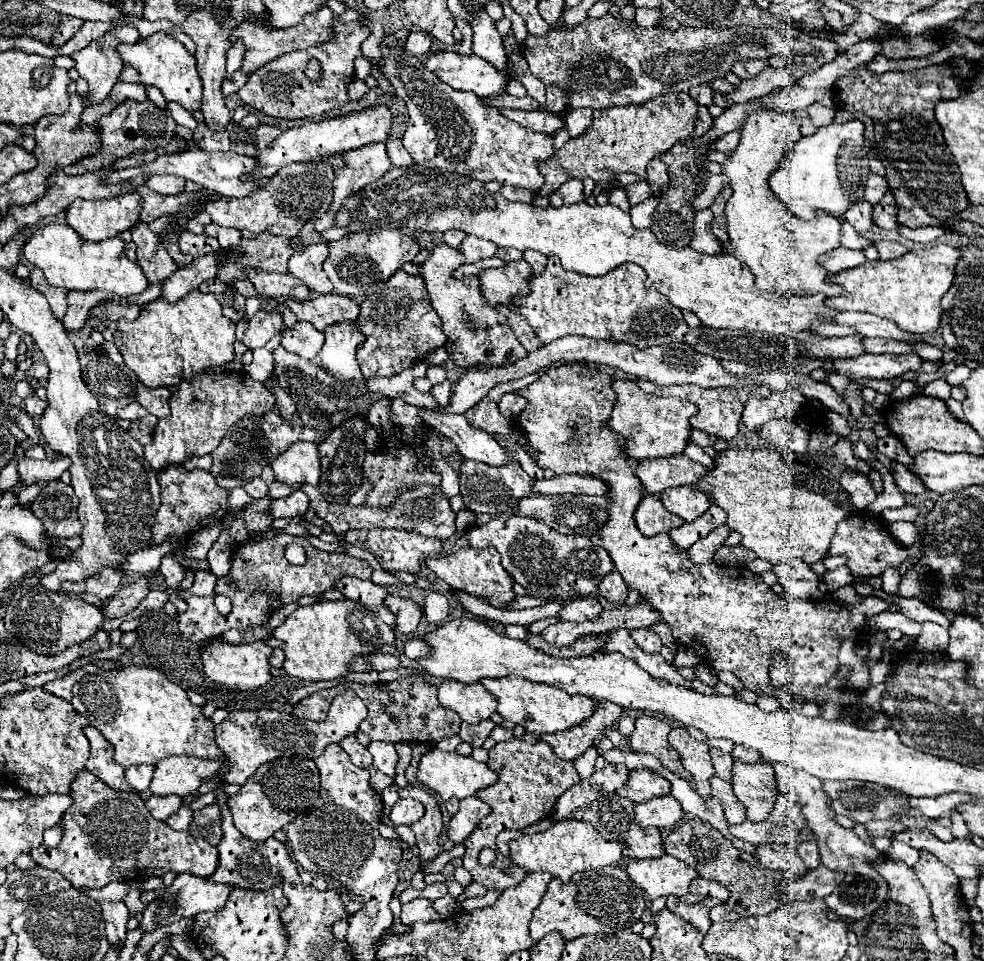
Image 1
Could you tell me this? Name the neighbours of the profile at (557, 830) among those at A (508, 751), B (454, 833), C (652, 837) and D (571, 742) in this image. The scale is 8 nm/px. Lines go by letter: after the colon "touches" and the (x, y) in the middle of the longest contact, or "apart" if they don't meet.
A: touches (517, 865)
B: apart
C: touches (623, 847)
D: apart

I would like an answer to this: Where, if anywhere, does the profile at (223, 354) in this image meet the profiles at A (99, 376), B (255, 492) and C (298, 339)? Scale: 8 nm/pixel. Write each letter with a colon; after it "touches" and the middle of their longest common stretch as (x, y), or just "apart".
A: touches (132, 371)
B: apart
C: apart

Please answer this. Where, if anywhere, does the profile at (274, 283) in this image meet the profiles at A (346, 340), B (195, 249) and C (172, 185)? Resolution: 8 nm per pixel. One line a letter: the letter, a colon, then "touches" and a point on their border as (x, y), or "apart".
A: apart
B: apart
C: apart

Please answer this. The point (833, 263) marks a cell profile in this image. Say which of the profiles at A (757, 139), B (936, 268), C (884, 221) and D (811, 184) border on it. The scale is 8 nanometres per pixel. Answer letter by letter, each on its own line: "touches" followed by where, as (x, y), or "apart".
A: touches (820, 256)
B: touches (848, 269)
C: apart
D: apart

